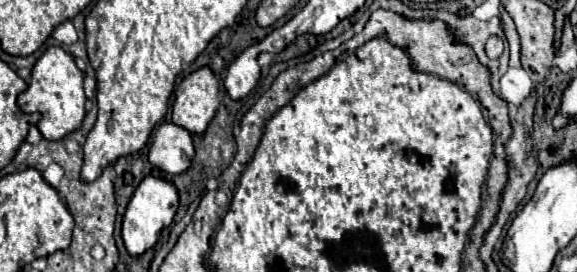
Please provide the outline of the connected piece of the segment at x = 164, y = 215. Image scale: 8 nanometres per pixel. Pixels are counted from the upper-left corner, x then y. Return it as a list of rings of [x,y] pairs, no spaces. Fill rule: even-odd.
[[[153,174],[145,176],[143,182],[133,192],[129,206],[125,210],[125,216],[123,216],[121,236],[123,236],[123,242],[127,246],[127,252],[131,256],[139,256],[145,250],[149,250],[159,240],[161,230],[173,222],[177,206],[179,206],[179,194],[177,194],[177,188],[173,182],[169,182],[165,178],[157,178]]]

